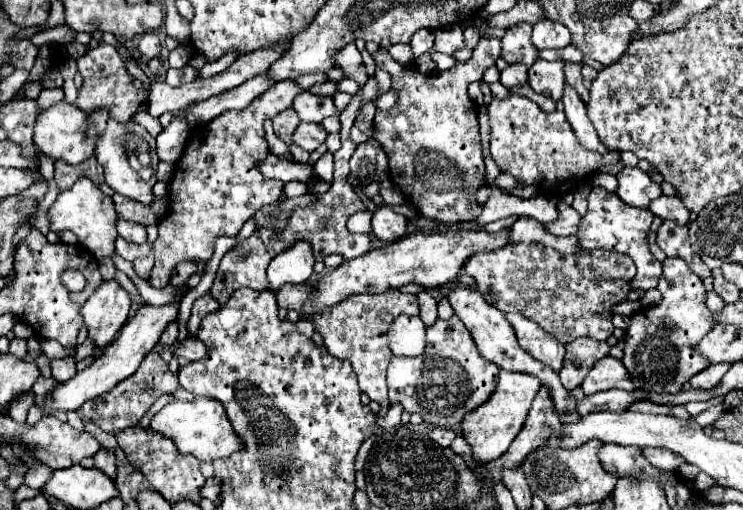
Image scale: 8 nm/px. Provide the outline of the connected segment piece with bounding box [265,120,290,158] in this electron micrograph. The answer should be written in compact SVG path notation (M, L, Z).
M265 120L265 134L271 153L279 156L279 158L285 158L290 153L285 142L275 135L270 120Z

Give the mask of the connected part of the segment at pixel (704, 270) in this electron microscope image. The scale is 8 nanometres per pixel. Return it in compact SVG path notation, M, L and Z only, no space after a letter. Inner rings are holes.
M669 220L663 222L659 228L659 234L657 234L657 244L667 256L685 260L699 278L705 280L711 276L711 270L701 262L701 258L697 258L697 254L693 252L691 244L689 244L687 226L677 226L675 222L669 222Z

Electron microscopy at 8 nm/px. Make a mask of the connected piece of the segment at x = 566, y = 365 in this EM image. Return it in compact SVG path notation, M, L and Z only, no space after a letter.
M577 338L565 348L567 348L567 352L565 352L565 360L563 360L559 378L567 390L581 386L585 374L593 368L593 364L597 360L609 356L609 350L611 350L607 342L597 342L591 338Z

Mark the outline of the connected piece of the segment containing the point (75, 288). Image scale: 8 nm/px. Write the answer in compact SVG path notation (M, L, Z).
M67 270L63 274L63 284L69 292L81 292L85 288L85 276L79 270Z

